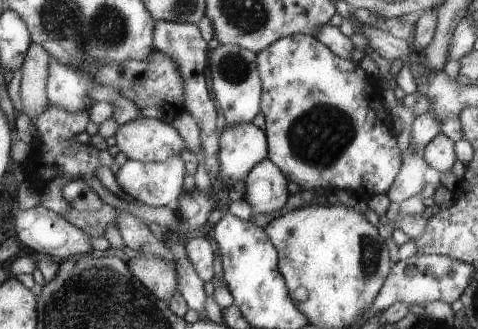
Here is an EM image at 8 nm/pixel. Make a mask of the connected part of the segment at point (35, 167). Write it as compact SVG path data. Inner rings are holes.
M48 101L46 111L38 113L38 117L32 119L32 124L38 134L32 141L33 147L29 151L26 172L28 178L38 185L41 206L64 217L66 221L70 221L72 225L93 238L104 237L105 229L109 225L118 227L116 223L120 223L120 213L108 204L104 204L101 209L96 211L80 211L75 209L73 205L69 205L62 195L62 187L68 181L82 179L83 182L86 182L89 180L86 177L92 177L94 169L98 167L98 155L92 149L92 145L82 144L75 139L76 134L88 130L86 125L90 120L89 111L76 113L76 111L68 111L67 108Z

